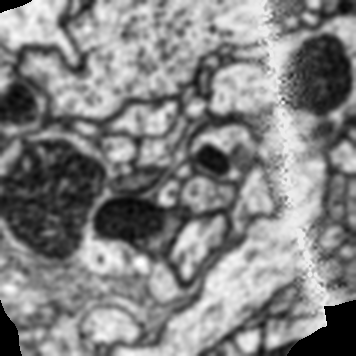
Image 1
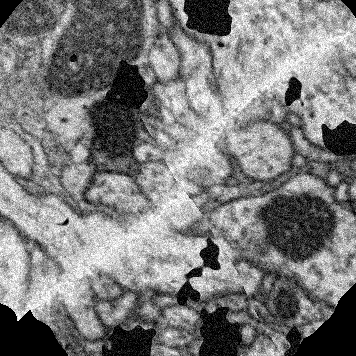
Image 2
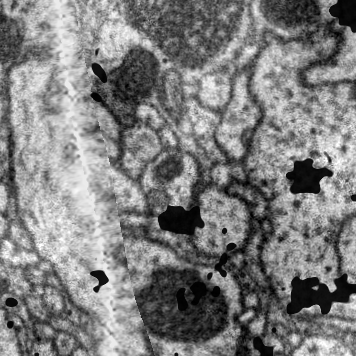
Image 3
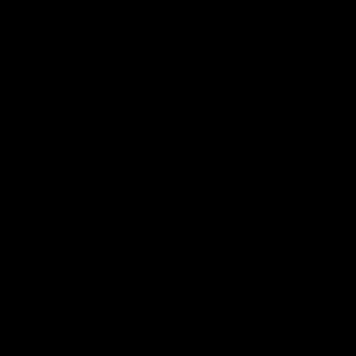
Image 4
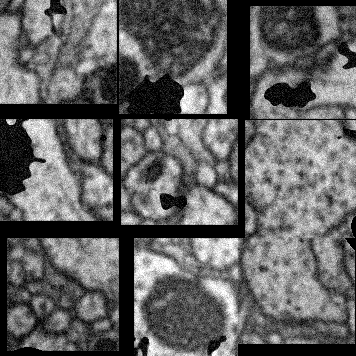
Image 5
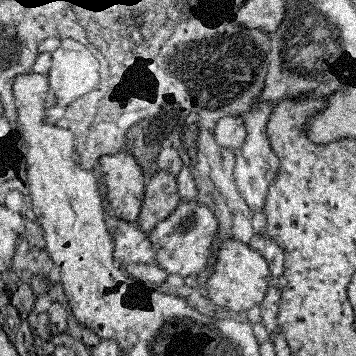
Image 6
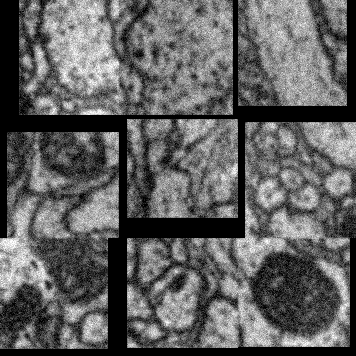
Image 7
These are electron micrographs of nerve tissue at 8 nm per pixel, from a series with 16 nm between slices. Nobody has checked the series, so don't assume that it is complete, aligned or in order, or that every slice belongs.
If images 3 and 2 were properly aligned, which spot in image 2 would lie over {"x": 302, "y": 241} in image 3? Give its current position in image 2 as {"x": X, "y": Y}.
{"x": 326, "y": 101}

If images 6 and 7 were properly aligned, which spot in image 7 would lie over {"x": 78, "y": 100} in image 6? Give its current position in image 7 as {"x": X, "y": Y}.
{"x": 198, "y": 142}

